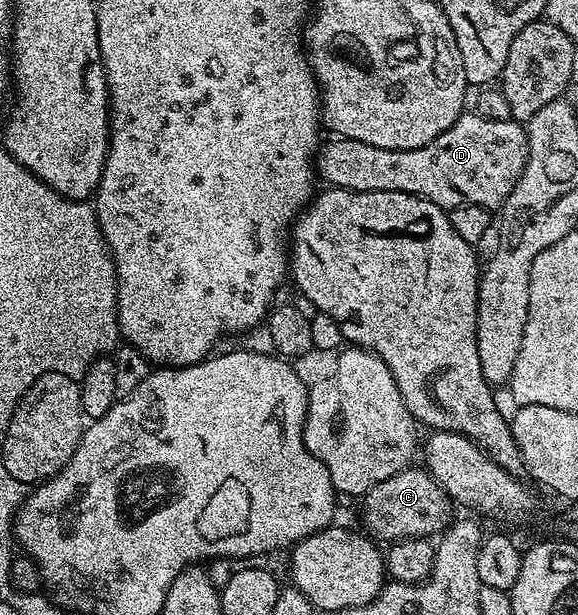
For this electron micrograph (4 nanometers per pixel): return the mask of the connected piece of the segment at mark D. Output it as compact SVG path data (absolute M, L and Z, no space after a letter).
M462 114L450 128L439 134L439 138L435 138L435 142L427 142L427 146L419 146L415 150L387 150L371 146L367 142L355 142L344 138L334 139L334 144L322 143L315 157L316 175L320 179L322 176L326 180L324 182L326 185L335 188L346 188L356 192L375 190L406 192L412 196L422 196L446 210L462 207L464 204L488 210L500 209L525 169L529 157L527 134L525 128L512 118L488 120L481 115Z

